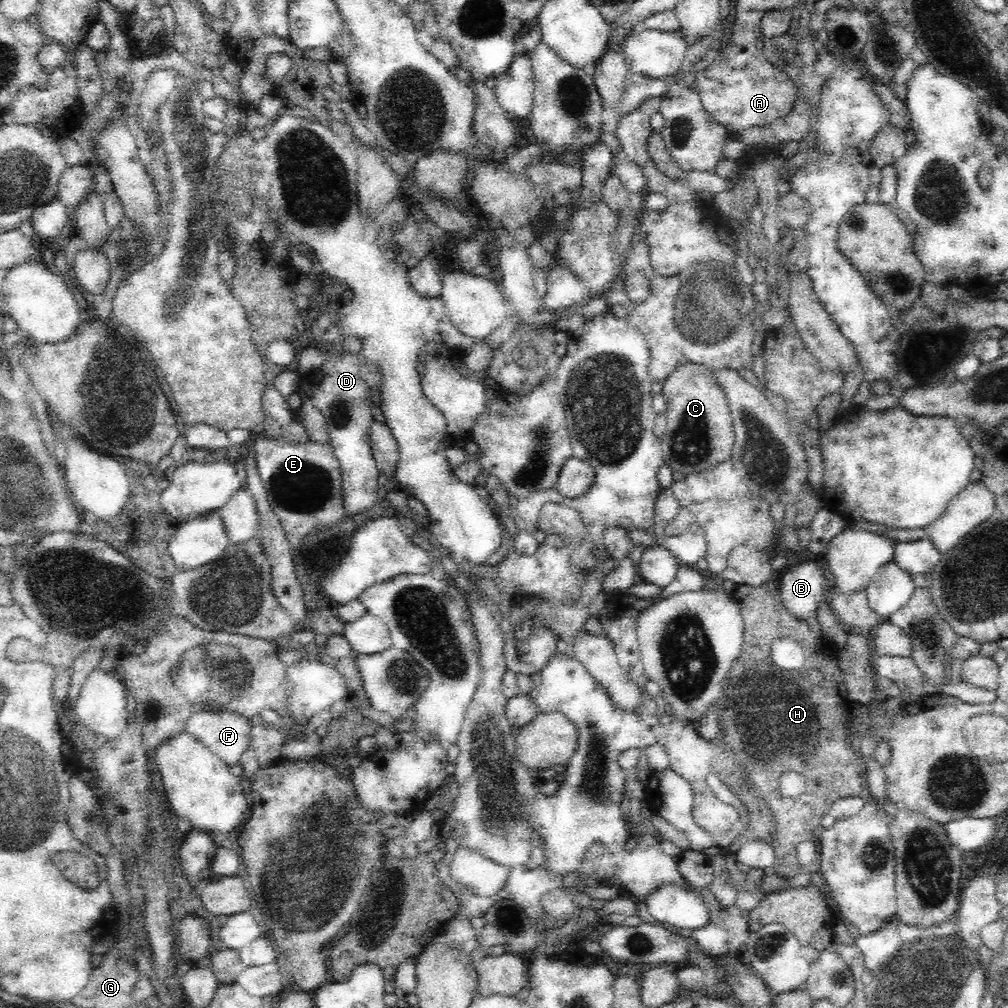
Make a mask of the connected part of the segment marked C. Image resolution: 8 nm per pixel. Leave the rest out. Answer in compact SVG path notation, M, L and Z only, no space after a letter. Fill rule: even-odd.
M684 362L676 366L663 383L661 395L666 399L667 426L661 436L664 464L686 475L702 472L730 458L735 434L727 396L706 366Z

